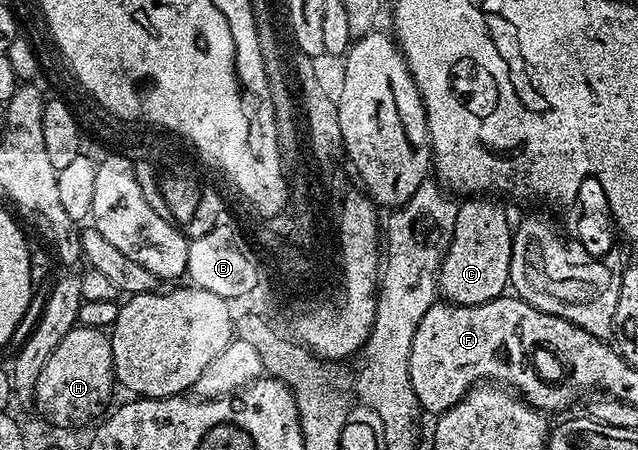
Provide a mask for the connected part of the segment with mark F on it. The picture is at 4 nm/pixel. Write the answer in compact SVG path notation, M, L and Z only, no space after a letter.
M515 294L499 296L485 304L466 306L465 304L450 304L435 302L422 314L422 322L418 322L418 330L414 330L414 342L410 346L408 365L410 366L410 382L416 395L416 400L425 413L439 414L454 406L473 386L481 382L495 382L515 390L532 408L538 408L545 414L560 412L578 400L578 394L567 382L547 384L536 373L532 365L533 353L523 349L519 341L519 333L524 331L531 322L538 319L536 309Z

